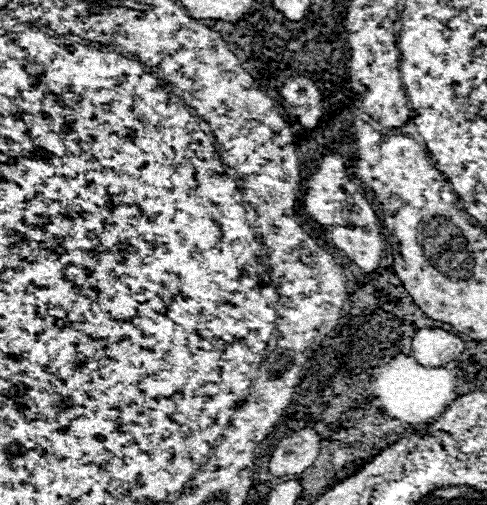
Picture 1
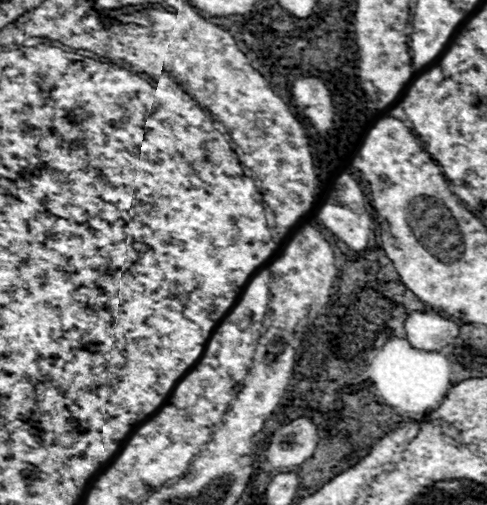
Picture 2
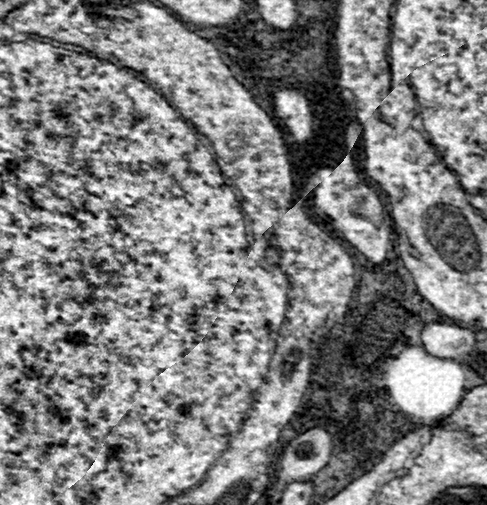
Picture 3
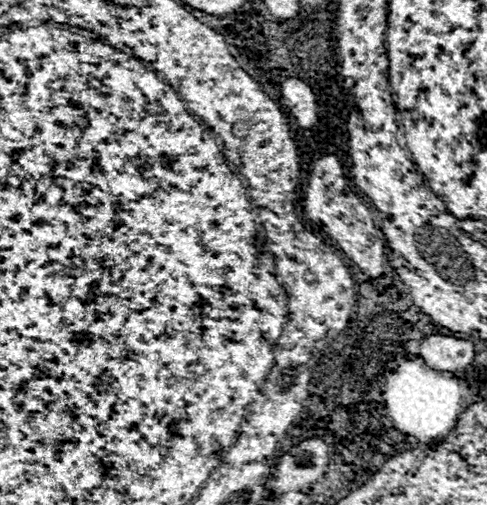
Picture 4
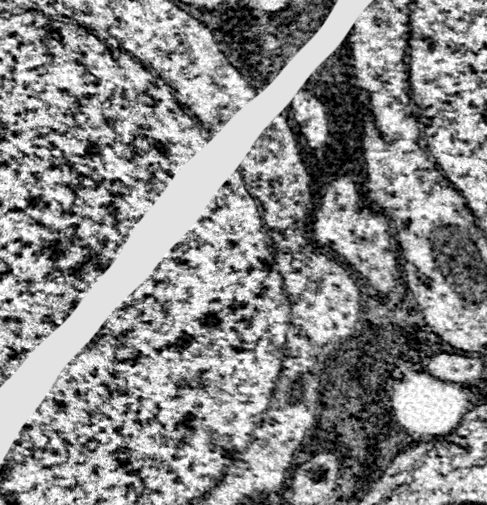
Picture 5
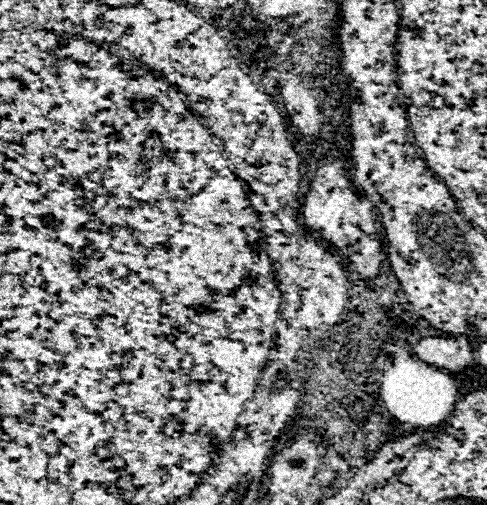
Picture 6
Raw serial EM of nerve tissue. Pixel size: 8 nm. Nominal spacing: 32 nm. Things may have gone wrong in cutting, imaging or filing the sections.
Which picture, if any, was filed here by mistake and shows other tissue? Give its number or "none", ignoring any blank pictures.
none

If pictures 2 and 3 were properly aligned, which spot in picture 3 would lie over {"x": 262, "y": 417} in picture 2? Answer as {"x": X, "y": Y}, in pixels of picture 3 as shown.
{"x": 278, "y": 426}

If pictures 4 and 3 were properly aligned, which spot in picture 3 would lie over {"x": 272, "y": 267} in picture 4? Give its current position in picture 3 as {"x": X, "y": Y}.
{"x": 277, "y": 260}

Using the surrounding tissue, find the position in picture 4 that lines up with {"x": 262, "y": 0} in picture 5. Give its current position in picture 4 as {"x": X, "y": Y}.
{"x": 271, "y": 5}

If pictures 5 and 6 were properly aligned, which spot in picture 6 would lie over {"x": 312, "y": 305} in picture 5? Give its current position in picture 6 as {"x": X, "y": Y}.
{"x": 301, "y": 293}

